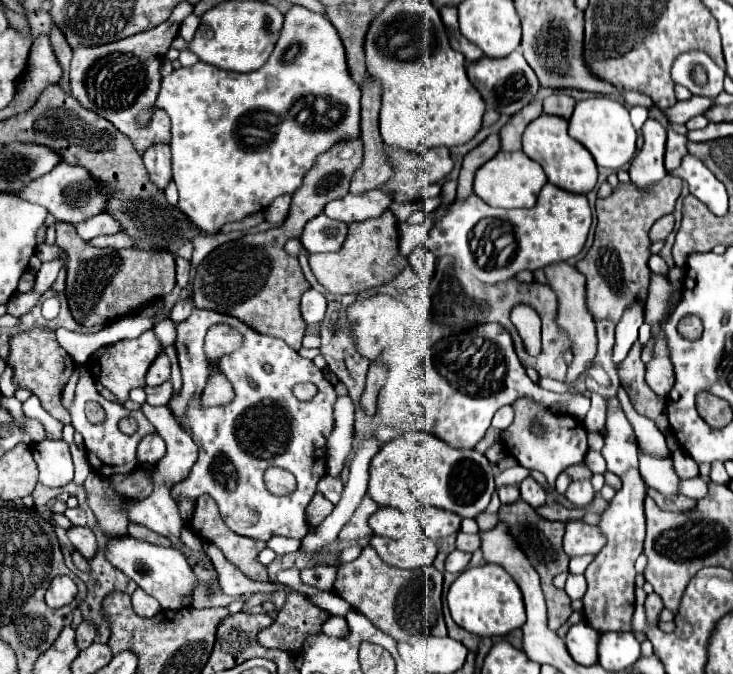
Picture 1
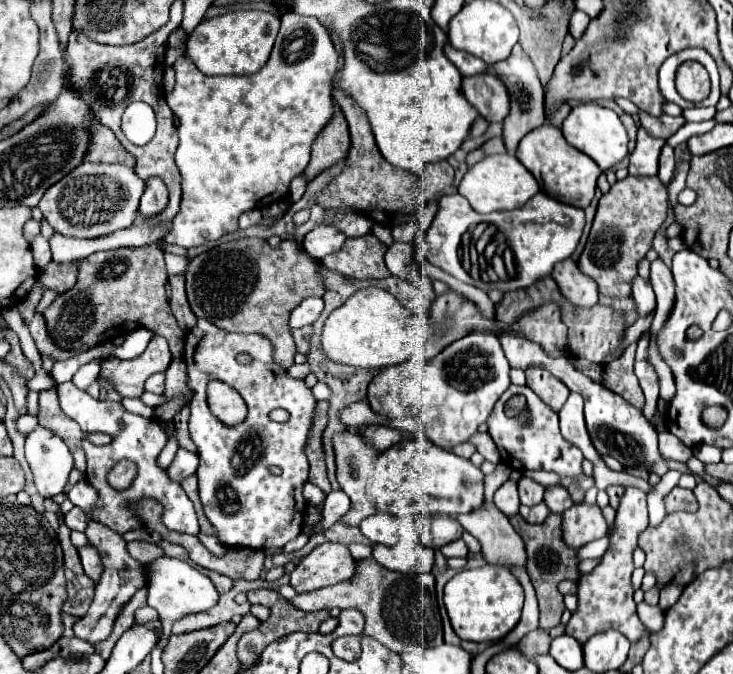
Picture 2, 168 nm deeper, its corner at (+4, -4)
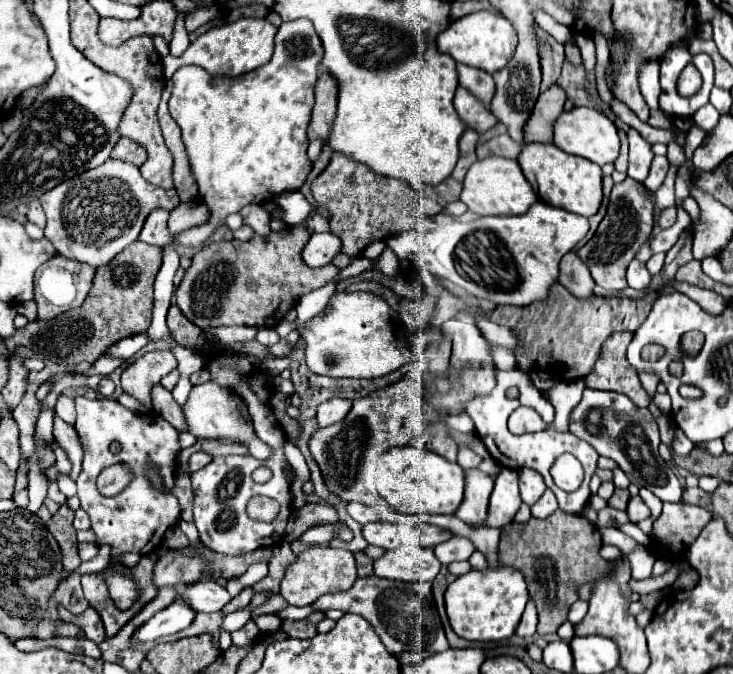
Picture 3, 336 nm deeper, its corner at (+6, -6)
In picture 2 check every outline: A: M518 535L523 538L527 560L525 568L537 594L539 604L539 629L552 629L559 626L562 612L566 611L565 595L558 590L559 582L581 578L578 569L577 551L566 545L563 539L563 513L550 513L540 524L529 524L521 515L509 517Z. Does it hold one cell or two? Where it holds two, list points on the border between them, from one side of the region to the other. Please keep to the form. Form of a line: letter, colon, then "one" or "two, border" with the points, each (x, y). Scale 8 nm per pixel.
A: one

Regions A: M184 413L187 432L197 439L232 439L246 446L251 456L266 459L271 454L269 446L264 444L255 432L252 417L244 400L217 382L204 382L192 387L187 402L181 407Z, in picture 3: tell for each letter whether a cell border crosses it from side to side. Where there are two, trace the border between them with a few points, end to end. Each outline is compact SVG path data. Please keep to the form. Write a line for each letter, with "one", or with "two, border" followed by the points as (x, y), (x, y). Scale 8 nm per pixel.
A: one

